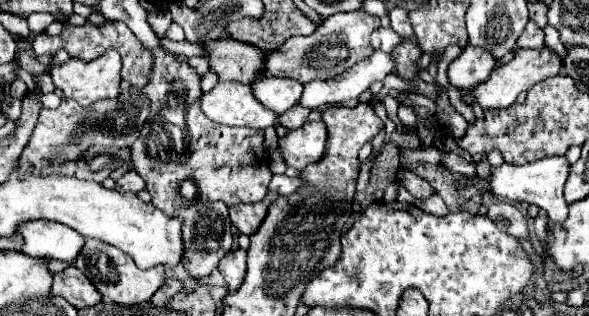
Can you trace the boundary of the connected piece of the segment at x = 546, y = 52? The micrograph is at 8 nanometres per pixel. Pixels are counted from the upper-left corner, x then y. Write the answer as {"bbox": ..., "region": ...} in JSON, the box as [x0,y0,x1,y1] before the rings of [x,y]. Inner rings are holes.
{"bbox":[474,46,562,108],"region":[[[548,46],[528,48],[528,50],[516,48],[514,58],[508,64],[500,66],[500,68],[494,68],[492,76],[486,82],[482,82],[478,88],[474,88],[474,96],[476,96],[476,100],[482,108],[506,108],[506,106],[516,102],[520,92],[530,90],[534,84],[538,84],[538,82],[542,82],[550,76],[556,76],[560,72],[560,68],[562,68],[560,56]]]}

